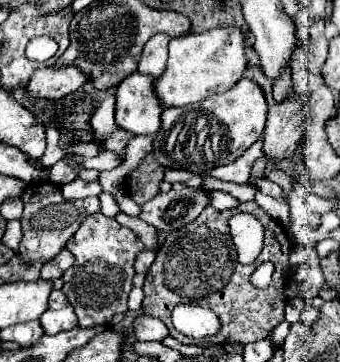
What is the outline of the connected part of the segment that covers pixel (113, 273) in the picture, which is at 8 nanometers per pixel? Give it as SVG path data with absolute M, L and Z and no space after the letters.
M103 213L89 215L79 231L69 239L67 249L75 255L73 267L63 273L63 293L75 309L79 327L113 327L127 315L127 297L131 291L131 279L135 275L133 261L139 251L143 251L143 241L127 227L121 227L115 219Z

